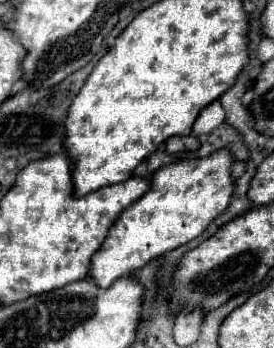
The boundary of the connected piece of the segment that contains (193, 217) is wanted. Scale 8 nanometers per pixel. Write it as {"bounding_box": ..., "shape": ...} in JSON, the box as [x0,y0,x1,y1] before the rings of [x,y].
{"bounding_box":[89,147,235,289],"shape":[[[223,147],[223,149],[219,149],[219,151],[215,151],[215,153],[211,153],[207,157],[199,157],[199,159],[193,159],[193,161],[179,159],[179,161],[175,161],[171,165],[161,167],[153,175],[151,189],[139,201],[135,201],[131,207],[127,207],[119,215],[115,225],[111,227],[105,243],[101,245],[101,249],[91,259],[89,277],[93,277],[95,283],[105,289],[115,279],[131,275],[133,271],[141,269],[151,259],[161,257],[163,253],[173,251],[173,249],[189,243],[191,239],[199,237],[207,229],[207,225],[229,207],[229,203],[233,199],[233,191],[235,191],[235,177],[231,175],[233,163],[235,163],[235,159],[233,159],[231,151],[227,147]]]}

